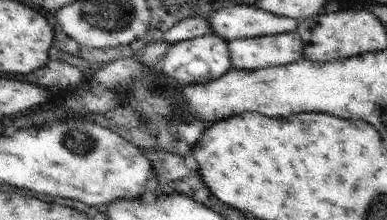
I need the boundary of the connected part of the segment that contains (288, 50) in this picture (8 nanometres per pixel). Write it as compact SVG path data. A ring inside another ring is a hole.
M296 32L238 38L227 42L231 67L236 70L259 70L262 68L290 65L304 59L305 42Z

